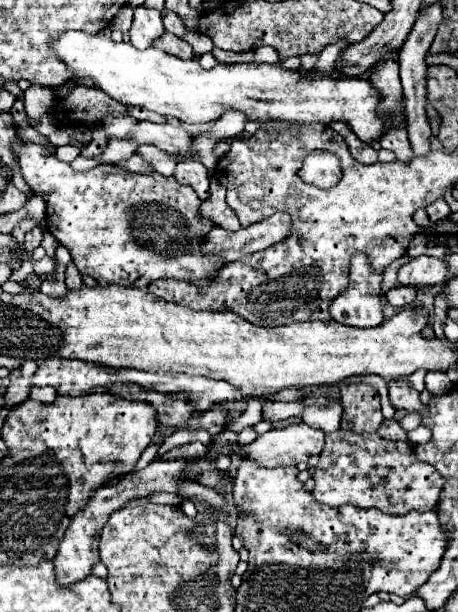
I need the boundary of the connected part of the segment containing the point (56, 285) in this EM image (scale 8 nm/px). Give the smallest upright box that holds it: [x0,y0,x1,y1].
[41,267,67,297]

